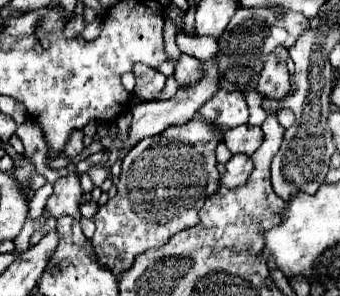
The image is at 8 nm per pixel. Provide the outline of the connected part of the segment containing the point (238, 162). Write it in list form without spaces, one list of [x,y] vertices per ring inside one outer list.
[[[233,155],[231,161],[225,165],[225,173],[221,173],[221,187],[235,189],[245,185],[253,171],[253,163],[249,155]]]

